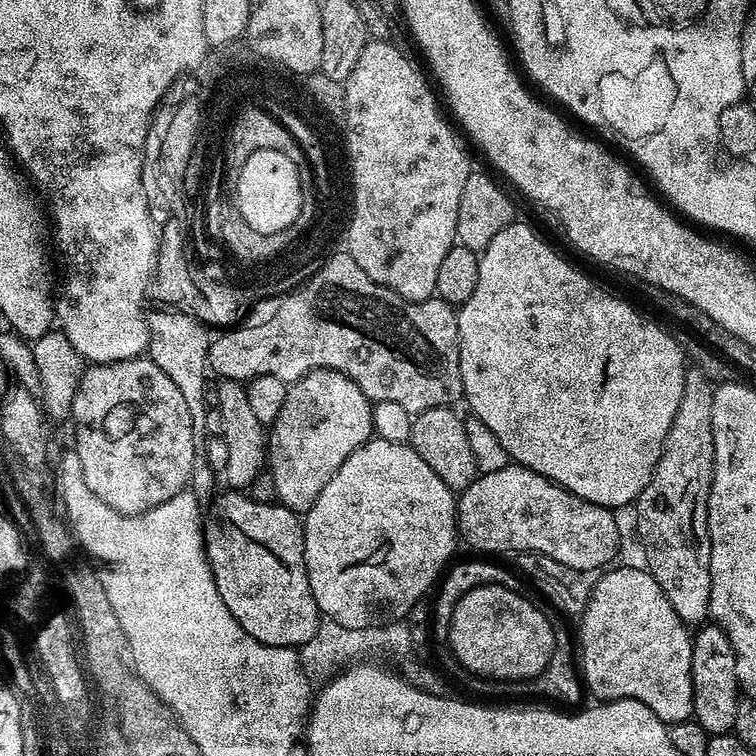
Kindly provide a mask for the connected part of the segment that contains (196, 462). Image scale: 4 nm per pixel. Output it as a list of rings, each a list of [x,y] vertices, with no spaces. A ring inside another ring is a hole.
[[[183,310],[177,312],[154,312],[148,317],[148,358],[158,366],[181,391],[182,398],[189,407],[191,429],[194,441],[194,459],[191,466],[189,489],[195,494],[197,500],[204,502],[213,497],[214,484],[217,480],[215,472],[210,470],[206,461],[205,442],[208,437],[205,419],[208,410],[206,396],[206,374],[208,375],[208,354],[212,341],[207,325],[195,320],[191,313]]]

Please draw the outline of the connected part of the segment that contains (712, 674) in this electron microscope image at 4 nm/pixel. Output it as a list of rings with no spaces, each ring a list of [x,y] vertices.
[[[715,622],[697,627],[692,636],[692,716],[709,736],[723,736],[733,731],[741,699],[736,655],[734,646],[730,646],[730,638]]]

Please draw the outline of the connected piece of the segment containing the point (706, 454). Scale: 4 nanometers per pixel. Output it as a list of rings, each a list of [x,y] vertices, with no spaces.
[[[697,366],[684,373],[682,400],[658,466],[634,502],[636,532],[651,574],[681,621],[701,625],[710,614],[708,498],[713,476],[713,382]]]

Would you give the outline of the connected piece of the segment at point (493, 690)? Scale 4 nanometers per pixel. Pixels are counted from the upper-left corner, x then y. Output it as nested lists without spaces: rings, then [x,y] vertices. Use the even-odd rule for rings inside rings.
[[[551,605],[542,606],[543,613],[546,614],[546,618],[550,620],[552,629],[554,630],[555,650],[551,656],[550,662],[538,675],[533,676],[529,680],[496,680],[488,677],[481,676],[467,676],[467,673],[463,671],[460,664],[455,659],[448,658],[445,664],[442,664],[443,671],[448,678],[462,682],[465,679],[465,688],[478,695],[478,698],[494,698],[498,696],[544,696],[546,698],[552,698],[558,702],[562,702],[564,706],[576,706],[579,702],[582,694],[584,695],[584,688],[580,679],[579,671],[576,667],[576,658],[574,655],[574,646],[570,644],[570,636],[567,628],[564,626],[565,621],[558,615],[555,608]]]

